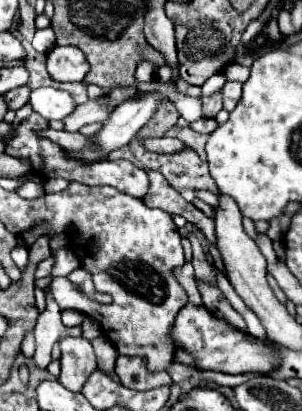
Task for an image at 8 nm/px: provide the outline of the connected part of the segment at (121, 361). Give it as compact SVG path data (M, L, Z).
M118 356L116 374L120 376L122 384L130 390L154 390L154 388L172 384L172 378L168 376L168 372L156 372L156 374L148 372L142 358Z

